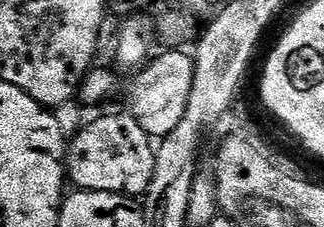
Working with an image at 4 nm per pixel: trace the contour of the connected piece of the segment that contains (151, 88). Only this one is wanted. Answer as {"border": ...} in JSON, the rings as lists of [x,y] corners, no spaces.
{"border":[[[167,49],[164,52],[144,64],[125,89],[128,112],[139,120],[152,139],[162,139],[180,124],[193,87],[194,58],[181,49]]]}

